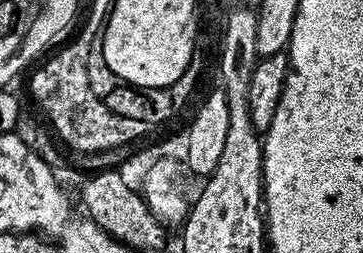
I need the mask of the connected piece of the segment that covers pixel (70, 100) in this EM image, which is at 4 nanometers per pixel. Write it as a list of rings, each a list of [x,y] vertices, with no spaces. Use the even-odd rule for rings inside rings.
[[[87,26],[64,50],[59,50],[35,75],[31,78],[31,94],[35,102],[44,110],[48,123],[57,120],[59,112],[65,108],[65,112],[71,112],[71,116],[79,112],[99,112],[107,107],[102,97],[91,87],[91,74],[87,71],[87,61],[91,58],[91,45],[97,42],[97,30]]]

